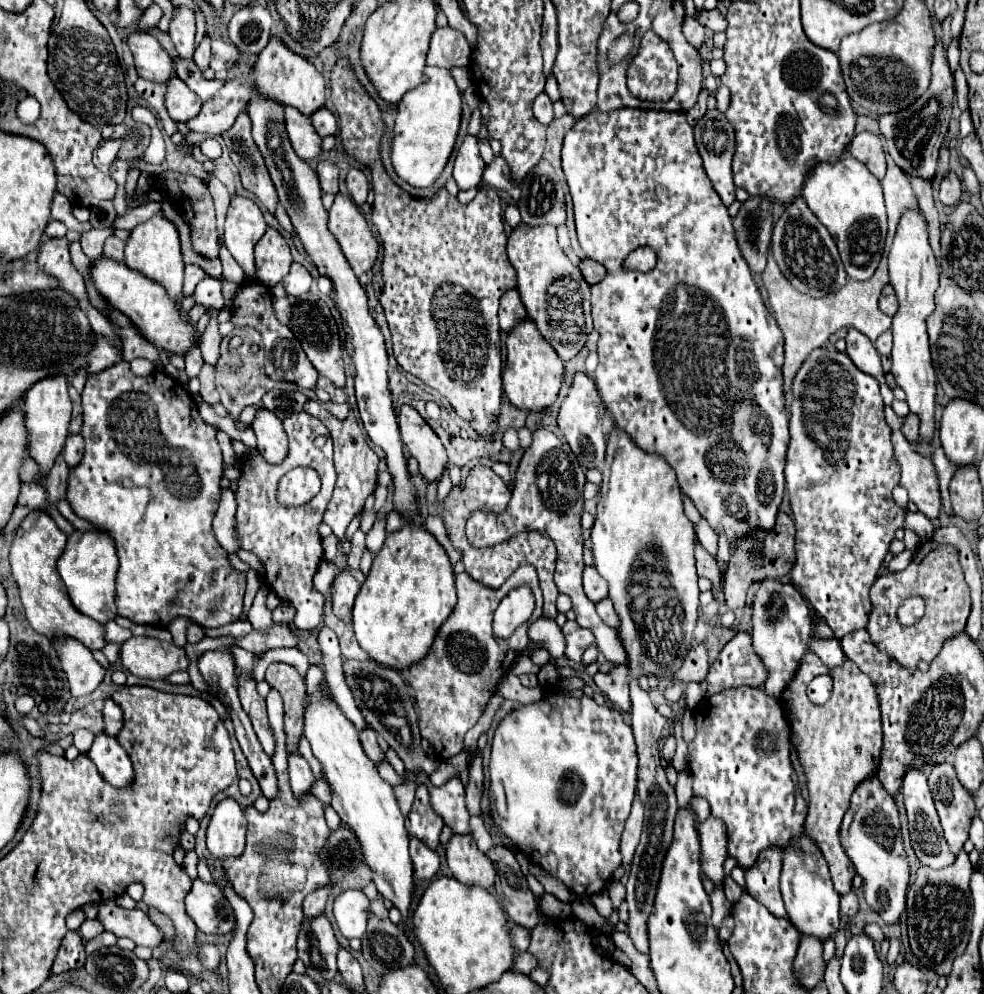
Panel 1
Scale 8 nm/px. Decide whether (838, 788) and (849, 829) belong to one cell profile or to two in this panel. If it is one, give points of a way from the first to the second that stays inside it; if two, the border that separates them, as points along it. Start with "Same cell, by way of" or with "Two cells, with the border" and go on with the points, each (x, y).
Two cells, with the border (849, 857), (846, 855), (840, 841), (840, 827), (844, 815), (850, 808), (850, 799), (853, 792), (865, 780)

